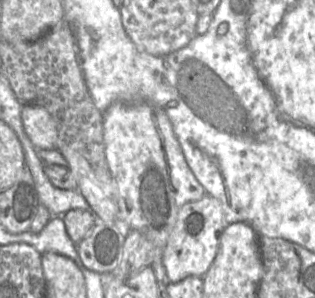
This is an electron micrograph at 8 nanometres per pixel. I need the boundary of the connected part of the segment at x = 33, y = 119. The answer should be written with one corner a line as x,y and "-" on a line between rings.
23,104
21,119
24,131
37,149
57,148
57,127
50,113
34,104

